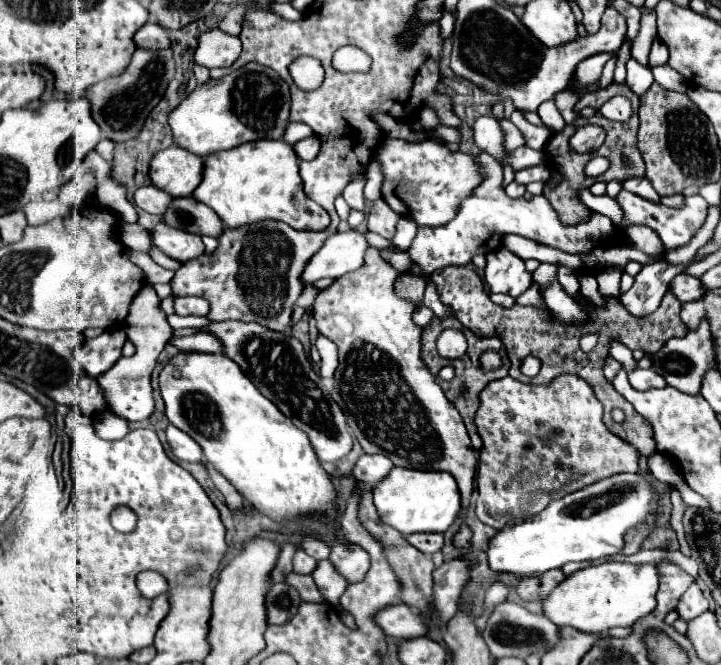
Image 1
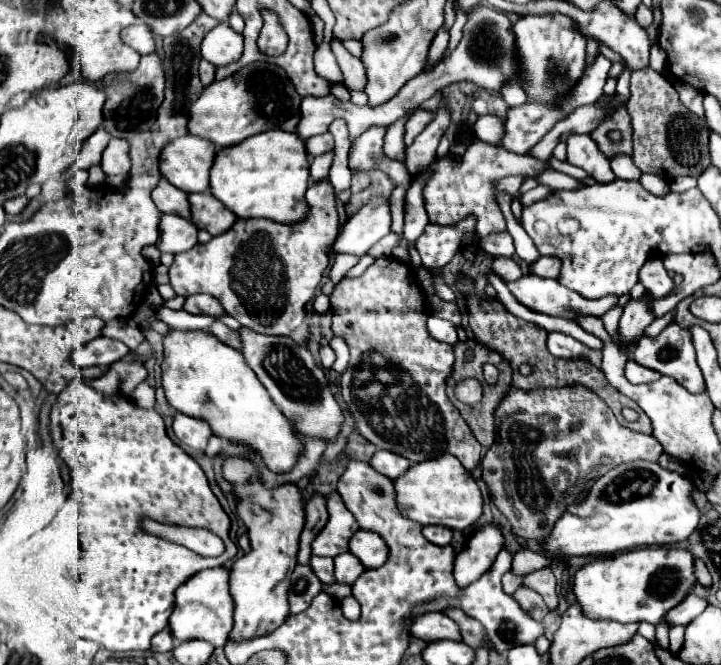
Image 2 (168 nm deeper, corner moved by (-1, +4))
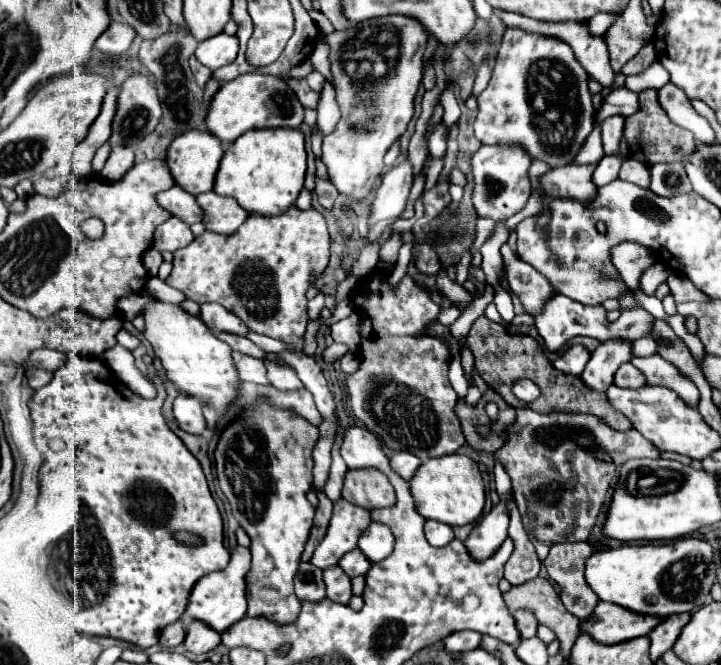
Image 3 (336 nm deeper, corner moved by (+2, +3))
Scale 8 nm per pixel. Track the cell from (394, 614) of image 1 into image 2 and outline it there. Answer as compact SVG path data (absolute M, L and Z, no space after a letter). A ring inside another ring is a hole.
M424 614L418 616L412 624L412 636L422 638L426 642L436 642L436 640L462 640L460 626L448 618L446 614Z

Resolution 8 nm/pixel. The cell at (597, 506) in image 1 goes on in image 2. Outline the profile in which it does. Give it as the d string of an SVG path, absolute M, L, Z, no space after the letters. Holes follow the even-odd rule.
M634 460L620 464L592 484L582 504L568 508L542 546L548 552L584 556L682 542L698 528L700 520L700 510L692 500L694 490L696 486L688 476L670 472L658 462Z

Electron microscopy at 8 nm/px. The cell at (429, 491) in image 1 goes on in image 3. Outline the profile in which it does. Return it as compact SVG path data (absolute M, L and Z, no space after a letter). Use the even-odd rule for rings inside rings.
M443 455L437 459L429 459L419 465L417 473L409 481L417 511L423 519L435 519L441 523L447 523L451 527L455 525L469 525L475 523L485 505L485 487L479 473L479 467L473 459L465 455Z

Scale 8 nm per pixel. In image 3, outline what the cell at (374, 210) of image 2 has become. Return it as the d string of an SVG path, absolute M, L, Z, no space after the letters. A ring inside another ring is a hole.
M403 161L391 171L387 171L379 187L375 189L375 197L369 213L369 227L375 227L379 221L387 221L401 215L411 185L413 185L413 169L409 161Z

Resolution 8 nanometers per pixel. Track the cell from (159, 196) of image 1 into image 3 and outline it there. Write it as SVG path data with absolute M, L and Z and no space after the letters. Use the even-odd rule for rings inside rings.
M173 185L171 189L165 189L161 193L157 193L157 203L167 209L171 215L179 217L181 221L185 221L187 225L199 223L203 219L203 211L197 205L195 197L189 195L187 191L179 189L177 185Z

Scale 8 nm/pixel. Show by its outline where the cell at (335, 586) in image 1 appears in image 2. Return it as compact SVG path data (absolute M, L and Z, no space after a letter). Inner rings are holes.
M350 552L340 554L334 558L334 576L340 584L354 584L356 578L366 570L360 560L356 560L356 556L352 556Z

